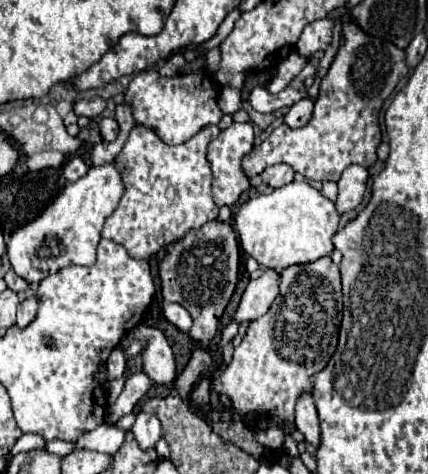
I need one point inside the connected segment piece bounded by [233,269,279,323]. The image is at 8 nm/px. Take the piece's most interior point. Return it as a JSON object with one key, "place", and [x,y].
{"place":[259,295]}

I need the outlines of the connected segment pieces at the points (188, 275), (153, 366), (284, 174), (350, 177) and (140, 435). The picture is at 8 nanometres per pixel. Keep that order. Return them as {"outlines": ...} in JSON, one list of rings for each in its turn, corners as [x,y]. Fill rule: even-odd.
{"outlines":[[[[215,219],[171,243],[159,263],[159,277],[163,299],[181,303],[191,313],[191,339],[207,345],[217,335],[219,317],[223,315],[239,279],[239,243],[231,223]]],[[[137,325],[135,329],[131,329],[131,335],[137,341],[145,341],[145,347],[141,349],[145,375],[149,375],[153,383],[163,383],[163,385],[173,383],[175,357],[165,335],[149,325]]],[[[281,163],[281,165],[271,165],[271,167],[267,167],[267,169],[261,173],[263,181],[265,181],[269,187],[283,187],[283,185],[287,185],[287,183],[293,181],[293,175],[295,175],[295,171],[293,171],[289,165],[285,165],[285,163]]],[[[349,165],[339,179],[339,197],[335,201],[339,213],[353,211],[361,205],[363,195],[367,191],[369,173],[361,165]]],[[[139,413],[131,431],[143,451],[155,449],[157,441],[161,439],[161,423],[155,415],[149,415],[149,413]]]]}

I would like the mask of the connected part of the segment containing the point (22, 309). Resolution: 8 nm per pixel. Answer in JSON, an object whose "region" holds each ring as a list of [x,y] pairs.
{"region":[[[29,297],[25,301],[19,303],[19,309],[17,309],[17,325],[23,329],[27,327],[37,315],[37,299],[35,297]]]}

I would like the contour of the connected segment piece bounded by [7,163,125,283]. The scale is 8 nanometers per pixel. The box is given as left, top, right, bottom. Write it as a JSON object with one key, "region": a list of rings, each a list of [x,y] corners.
{"region":[[[107,163],[103,167],[91,167],[85,177],[81,177],[79,181],[67,185],[61,191],[61,195],[35,221],[23,225],[21,229],[17,229],[11,235],[11,241],[7,243],[7,255],[9,255],[13,271],[19,277],[23,277],[27,283],[33,283],[33,281],[39,283],[47,275],[57,273],[59,269],[69,267],[69,265],[93,265],[95,263],[97,243],[101,239],[103,223],[115,211],[115,207],[119,205],[119,199],[121,199],[123,191],[125,191],[125,187],[123,187],[119,171],[115,169],[115,163]]]}

